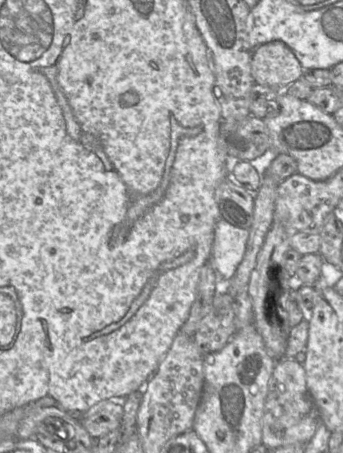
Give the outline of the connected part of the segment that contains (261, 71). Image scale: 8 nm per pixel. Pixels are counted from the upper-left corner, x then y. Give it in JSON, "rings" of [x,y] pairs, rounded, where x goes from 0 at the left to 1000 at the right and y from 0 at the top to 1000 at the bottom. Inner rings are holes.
{"rings":[[[822,91],[761,97],[738,113],[732,166],[746,185],[828,201],[880,170],[883,155],[854,113]]]}

